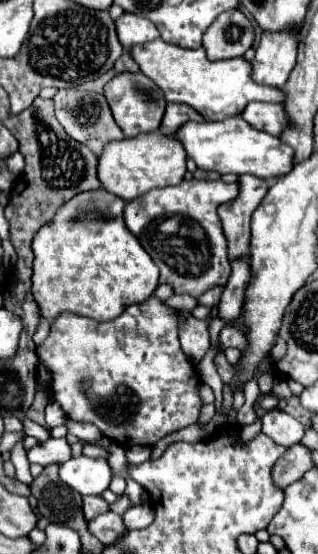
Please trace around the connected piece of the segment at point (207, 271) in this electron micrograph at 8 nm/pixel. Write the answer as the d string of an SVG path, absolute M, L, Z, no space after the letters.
M190 179L174 187L152 189L144 193L144 197L136 197L126 203L126 227L158 265L160 283L170 285L176 295L186 293L200 297L216 285L226 285L230 263L216 209L238 197L238 187L238 183Z

